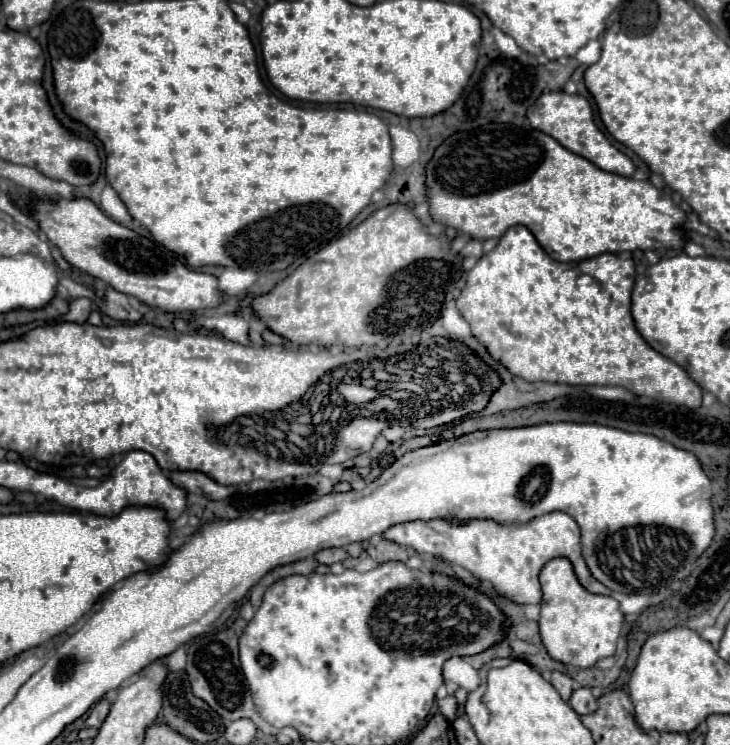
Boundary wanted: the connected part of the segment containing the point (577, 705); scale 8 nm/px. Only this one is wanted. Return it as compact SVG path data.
M578 688L572 692L572 698L570 698L570 706L580 714L580 716L586 716L586 714L592 714L598 706L596 706L596 698L592 696L592 690L590 688Z

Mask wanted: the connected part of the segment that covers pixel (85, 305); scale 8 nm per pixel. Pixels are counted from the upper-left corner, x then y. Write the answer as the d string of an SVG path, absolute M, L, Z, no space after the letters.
M76 298L72 304L70 304L70 310L54 320L54 322L74 322L74 324L84 324L88 320L88 314L90 314L90 306L92 302L88 298Z

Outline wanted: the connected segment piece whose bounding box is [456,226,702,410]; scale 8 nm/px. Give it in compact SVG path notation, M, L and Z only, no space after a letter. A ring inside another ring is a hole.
M512 226L498 242L498 246L484 254L478 264L468 272L468 280L466 280L466 288L462 290L460 298L456 300L456 306L460 310L460 314L468 320L472 334L486 346L486 350L492 354L494 360L502 362L512 374L528 380L528 382L560 382L560 384L598 384L598 386L624 386L630 392L634 392L636 396L648 396L648 398L656 398L660 402L674 402L678 406L686 406L686 408L700 408L702 406L702 388L686 374L686 370L682 366L678 366L676 362L672 362L670 358L662 356L660 352L656 352L636 330L632 314L630 314L630 294L632 294L632 286L634 286L634 278L636 278L636 270L634 270L634 262L632 258L620 258L618 254L600 254L588 260L580 260L580 262L558 262L552 260L542 246L536 242L536 238L532 236L532 232L526 226Z

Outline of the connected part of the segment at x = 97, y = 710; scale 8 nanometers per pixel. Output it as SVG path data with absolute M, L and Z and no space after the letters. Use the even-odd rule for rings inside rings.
M102 698L98 704L94 704L94 706L90 708L90 716L88 716L88 720L86 720L86 726L100 728L102 722L106 720L108 712L110 712L110 702L108 702L106 698Z

